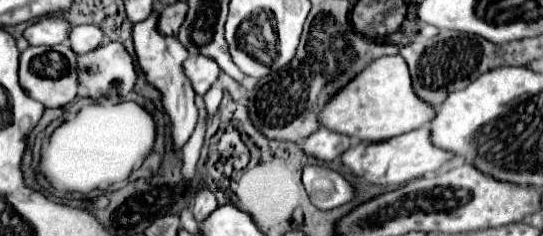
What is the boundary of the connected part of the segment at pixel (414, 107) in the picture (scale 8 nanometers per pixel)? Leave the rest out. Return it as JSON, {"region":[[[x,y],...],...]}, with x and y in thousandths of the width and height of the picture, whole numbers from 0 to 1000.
{"region":[[[720,233],[691,250],[691,267],[683,267],[683,284],[669,301],[669,318],[657,318],[628,386],[628,403],[617,403],[617,419],[602,436],[602,470],[595,470],[587,513],[595,521],[595,538],[635,564],[650,589],[705,597],[794,530],[801,479],[805,453],[772,419],[772,403],[764,394],[746,250],[738,233]]]}

